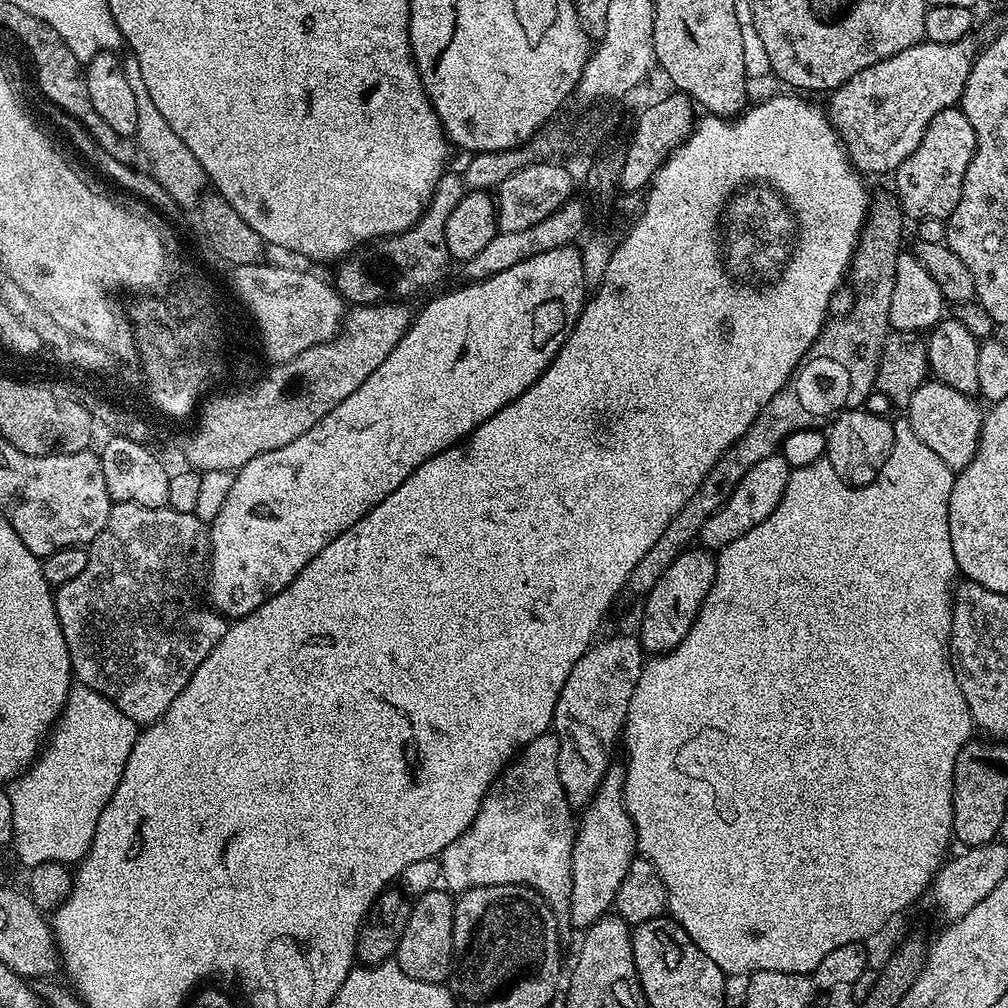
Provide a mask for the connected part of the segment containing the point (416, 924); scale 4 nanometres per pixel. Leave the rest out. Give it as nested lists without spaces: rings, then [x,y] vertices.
[[[433,890],[415,897],[412,912],[408,915],[405,932],[398,942],[394,962],[410,978],[418,978],[418,982],[444,984],[454,971],[452,955],[452,927],[454,926],[453,897],[444,890]]]

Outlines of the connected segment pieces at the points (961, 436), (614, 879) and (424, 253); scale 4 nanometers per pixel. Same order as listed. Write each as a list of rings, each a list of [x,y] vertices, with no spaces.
[[[932,378],[914,390],[906,405],[907,424],[914,434],[918,434],[918,438],[922,438],[922,442],[926,442],[926,446],[930,446],[930,450],[934,450],[934,454],[938,454],[938,458],[942,458],[942,462],[946,462],[953,473],[961,472],[972,461],[980,441],[980,427],[984,425],[985,413],[982,408],[980,412],[976,402],[973,397]]]
[[[613,766],[604,776],[604,781],[592,796],[592,801],[583,809],[584,817],[579,817],[576,828],[576,841],[572,847],[572,894],[569,900],[570,917],[580,930],[589,928],[598,918],[609,915],[613,911],[618,886],[622,886],[622,878],[626,878],[626,870],[630,870],[632,861],[637,859],[636,827],[624,805],[624,768]]]
[[[436,206],[425,208],[414,226],[396,236],[382,236],[379,240],[361,247],[350,256],[339,261],[334,279],[334,287],[349,305],[382,304],[385,302],[408,302],[411,296],[424,292],[436,284],[436,279],[447,270],[448,264],[453,263],[452,255],[448,253],[446,238],[444,237],[444,216]]]

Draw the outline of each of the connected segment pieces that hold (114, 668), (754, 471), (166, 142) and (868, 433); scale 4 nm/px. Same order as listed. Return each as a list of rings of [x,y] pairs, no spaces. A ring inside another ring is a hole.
[[[134,502],[113,503],[106,526],[87,549],[86,570],[54,592],[73,677],[83,687],[114,702],[136,725],[150,725],[170,710],[170,702],[182,694],[194,670],[202,666],[202,658],[218,646],[229,626],[229,621],[206,603],[202,591],[210,576],[209,525],[199,520],[195,512],[138,506]]]
[[[780,454],[758,462],[758,466],[750,469],[746,478],[742,478],[742,482],[738,482],[738,486],[727,504],[708,519],[706,526],[702,526],[698,537],[699,543],[705,549],[719,550],[725,548],[730,542],[734,542],[734,538],[742,538],[742,534],[746,534],[746,530],[758,526],[758,522],[766,522],[766,518],[770,518],[770,514],[778,506],[778,502],[786,490],[789,471],[788,463]]]
[[[128,54],[123,57],[123,61],[126,82],[130,82],[130,87],[134,89],[134,99],[138,102],[138,130],[134,137],[135,143],[143,155],[144,152],[148,155],[148,160],[152,163],[150,172],[166,188],[166,193],[174,198],[180,209],[195,209],[206,192],[206,177],[202,166],[198,158],[190,154],[186,142],[182,142],[182,138],[178,138],[178,134],[170,130],[170,122],[162,118],[158,106],[154,106],[154,101],[150,98],[150,90],[146,90],[146,82],[142,82],[142,70],[138,70],[138,58]]]
[[[866,408],[844,411],[829,424],[827,432],[827,459],[834,472],[842,478],[844,484],[852,488],[864,488],[880,476],[880,472],[893,452],[896,441],[895,425],[886,419],[866,411]]]

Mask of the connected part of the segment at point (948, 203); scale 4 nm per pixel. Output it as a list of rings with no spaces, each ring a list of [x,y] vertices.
[[[958,106],[938,113],[930,122],[922,142],[918,144],[918,150],[914,150],[914,154],[910,154],[910,158],[906,158],[906,162],[902,162],[902,166],[898,166],[894,173],[896,179],[894,192],[905,217],[912,219],[913,216],[916,220],[947,221],[954,206],[958,206],[958,198],[962,198],[962,182],[966,178],[966,168],[970,166],[975,153],[976,135],[974,126],[970,126],[970,118],[966,118],[966,114]]]

